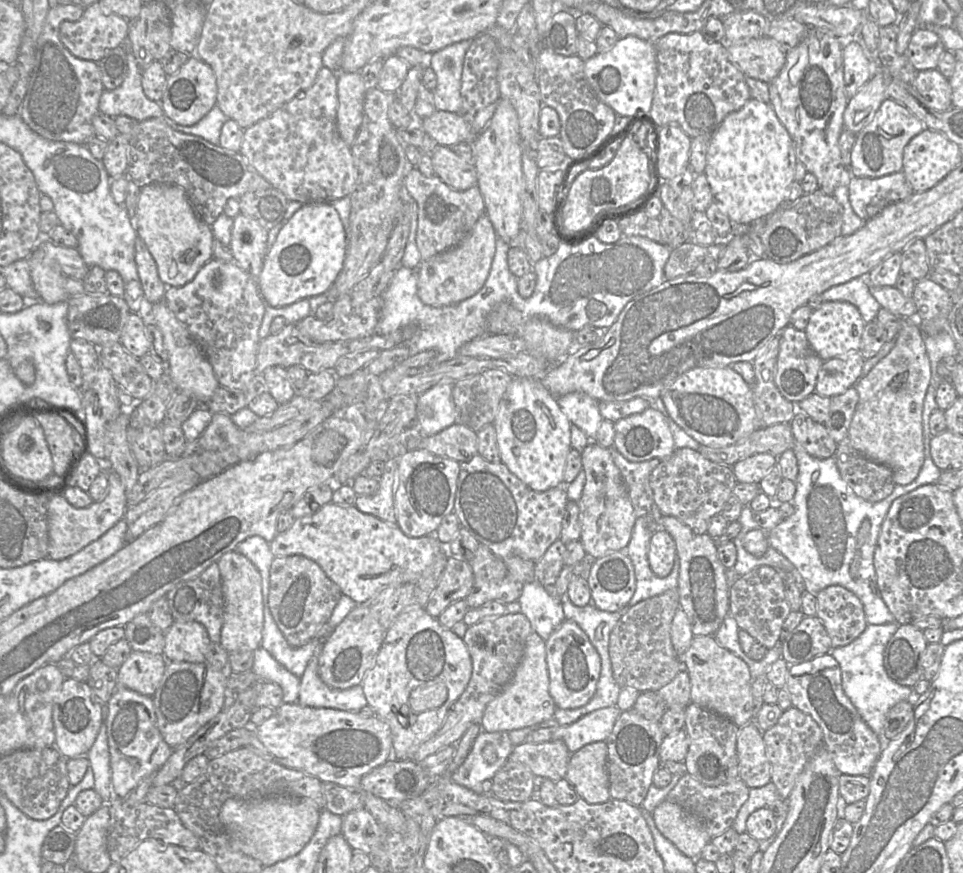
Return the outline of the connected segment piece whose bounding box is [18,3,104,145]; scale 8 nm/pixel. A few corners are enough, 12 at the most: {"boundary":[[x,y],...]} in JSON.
{"boundary":[[50,6],[18,115],[51,141],[86,145],[104,91],[96,62],[71,54]]}

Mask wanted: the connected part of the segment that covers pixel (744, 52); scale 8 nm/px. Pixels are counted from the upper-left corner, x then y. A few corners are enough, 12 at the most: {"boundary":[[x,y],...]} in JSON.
{"boundary":[[762,36],[726,43],[746,76],[770,83],[786,51]]}

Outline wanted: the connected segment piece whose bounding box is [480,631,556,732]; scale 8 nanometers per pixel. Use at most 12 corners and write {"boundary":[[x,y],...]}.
{"boundary":[[534,631],[482,731],[554,718],[546,643]]}

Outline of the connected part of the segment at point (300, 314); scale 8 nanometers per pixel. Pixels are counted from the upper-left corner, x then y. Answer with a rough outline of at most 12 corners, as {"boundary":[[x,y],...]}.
{"boundary":[[324,294],[283,307],[266,305],[260,340],[270,335],[276,317],[296,324],[329,301]]}

